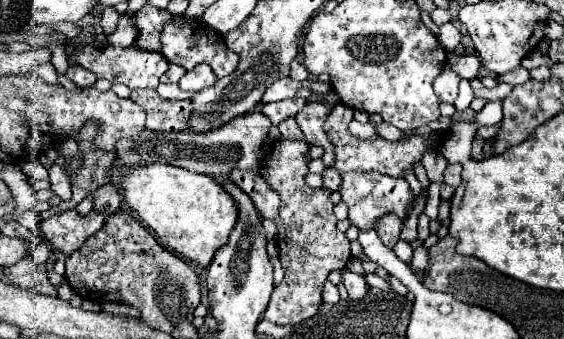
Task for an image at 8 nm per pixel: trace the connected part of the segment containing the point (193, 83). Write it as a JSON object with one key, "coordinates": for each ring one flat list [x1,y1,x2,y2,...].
{"coordinates":[[199,64,179,80,179,86,181,86,181,90,199,92,207,86,213,86,215,80,217,80,217,76,215,76,215,72,211,72,211,66,209,64]]}

